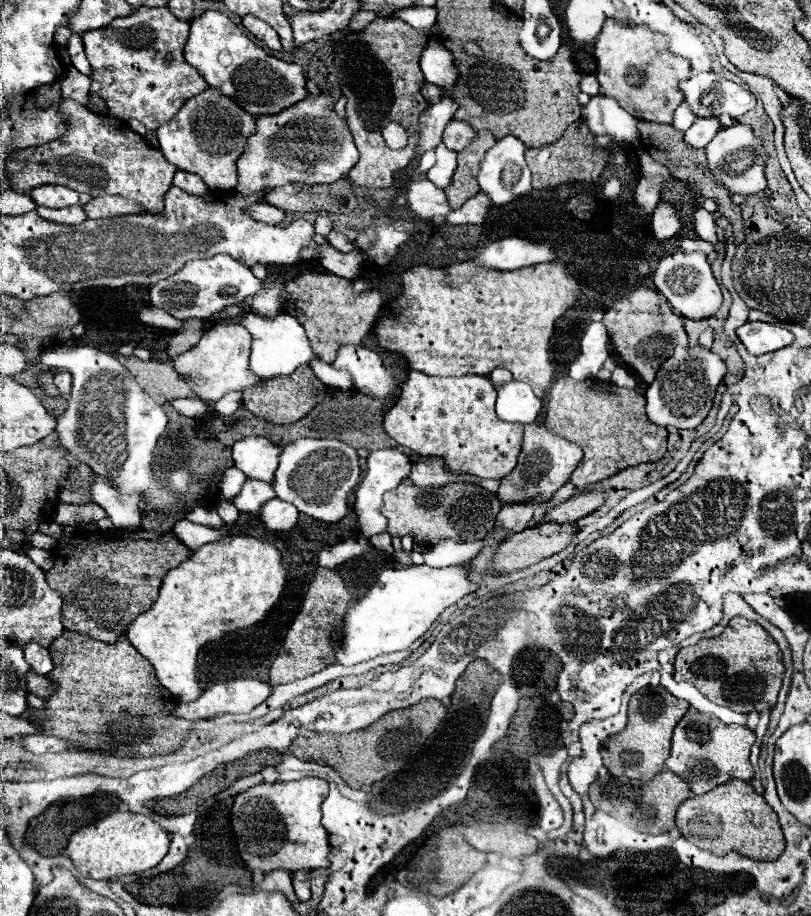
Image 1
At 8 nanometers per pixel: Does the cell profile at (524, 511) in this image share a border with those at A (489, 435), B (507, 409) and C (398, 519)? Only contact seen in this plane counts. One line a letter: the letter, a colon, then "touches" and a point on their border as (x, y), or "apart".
A: apart
B: apart
C: touches (496, 516)

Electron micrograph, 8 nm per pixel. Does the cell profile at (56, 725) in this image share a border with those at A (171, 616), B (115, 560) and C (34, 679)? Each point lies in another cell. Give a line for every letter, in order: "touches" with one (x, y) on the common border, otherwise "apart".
A: touches (152, 667)
B: touches (93, 637)
C: touches (53, 687)

